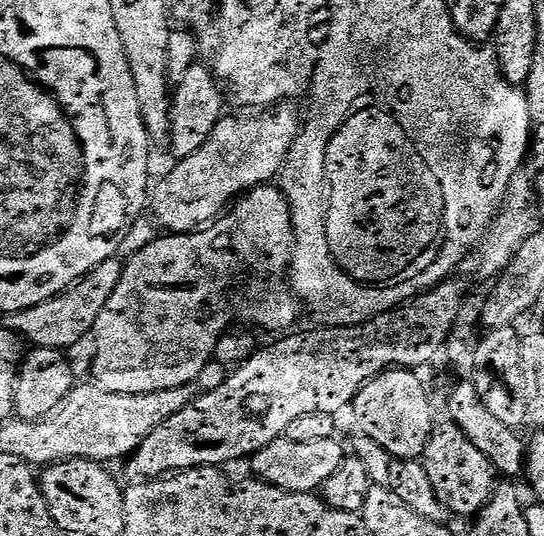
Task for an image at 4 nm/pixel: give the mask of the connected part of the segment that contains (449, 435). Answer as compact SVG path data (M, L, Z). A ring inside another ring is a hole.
M452 422L438 423L434 427L431 438L425 447L423 463L427 470L427 478L431 478L431 486L435 486L435 494L446 506L454 517L476 517L477 513L493 499L495 487L493 483L499 480L498 473L493 463L459 430L459 426Z

